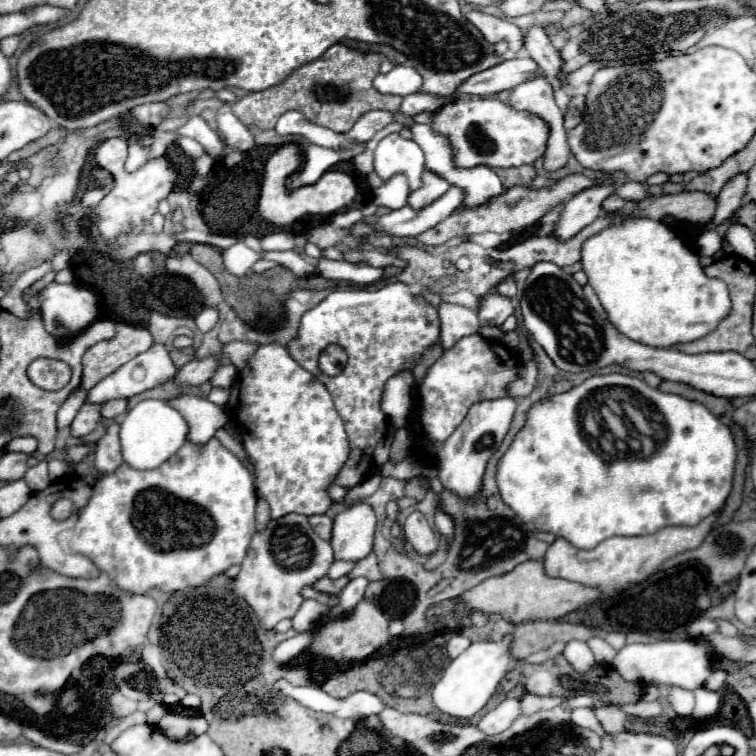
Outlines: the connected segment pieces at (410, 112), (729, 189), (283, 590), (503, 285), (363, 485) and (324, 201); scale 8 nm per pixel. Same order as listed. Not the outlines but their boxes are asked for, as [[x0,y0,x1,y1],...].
[[400,92,440,116],[714,174,748,224],[232,514,334,630],[498,276,516,298],[346,475,381,505],[258,144,358,226]]

